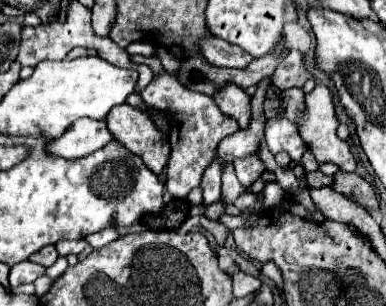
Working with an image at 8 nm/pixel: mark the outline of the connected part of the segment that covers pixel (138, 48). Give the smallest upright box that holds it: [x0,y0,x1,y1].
[127,40,155,57]

